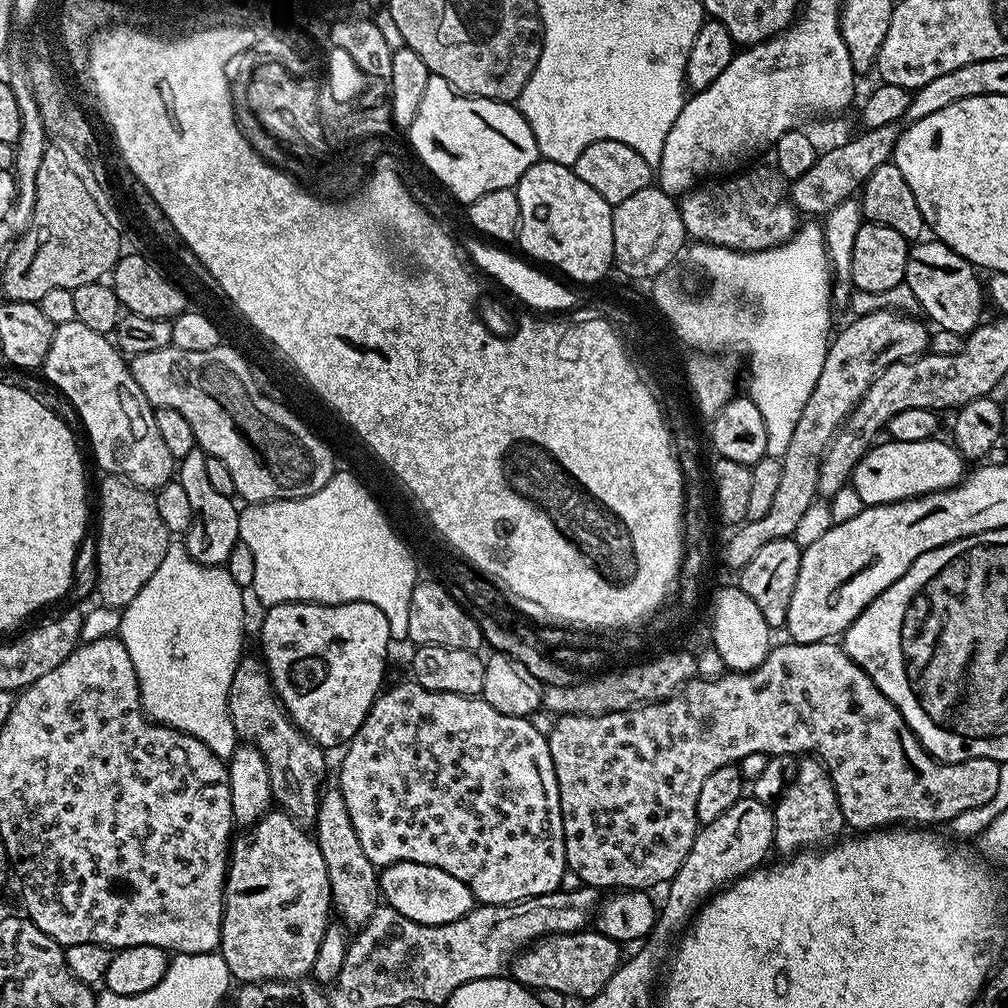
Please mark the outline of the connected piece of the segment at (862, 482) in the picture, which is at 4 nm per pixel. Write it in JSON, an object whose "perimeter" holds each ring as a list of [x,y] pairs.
{"perimeter":[[[888,438],[885,444],[880,442],[869,448],[868,453],[856,464],[850,481],[862,504],[893,504],[899,500],[956,487],[966,475],[966,461],[955,444],[940,439],[898,442]]]}

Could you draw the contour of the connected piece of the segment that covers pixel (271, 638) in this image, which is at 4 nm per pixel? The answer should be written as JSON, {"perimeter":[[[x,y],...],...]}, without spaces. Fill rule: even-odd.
{"perimeter":[[[370,602],[273,604],[265,612],[268,613],[260,624],[259,651],[268,667],[272,688],[283,702],[288,717],[325,750],[347,745],[382,691],[380,683],[384,680],[384,663],[388,660],[388,644],[392,640],[386,614]]]}

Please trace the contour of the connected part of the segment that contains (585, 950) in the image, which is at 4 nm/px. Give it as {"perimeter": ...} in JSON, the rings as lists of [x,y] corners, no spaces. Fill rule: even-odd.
{"perimeter":[[[595,930],[543,936],[535,944],[529,944],[510,965],[511,979],[533,990],[558,990],[558,993],[573,998],[581,996],[588,1001],[598,994],[606,982],[619,970],[622,963],[622,945],[614,938]]]}

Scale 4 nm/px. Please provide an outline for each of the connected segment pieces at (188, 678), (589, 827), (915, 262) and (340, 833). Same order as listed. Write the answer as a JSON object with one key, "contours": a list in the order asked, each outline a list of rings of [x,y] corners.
{"contours":[[[[172,542],[166,558],[162,558],[162,566],[154,570],[154,578],[150,578],[150,582],[142,586],[138,598],[123,609],[124,621],[118,629],[130,654],[130,662],[134,662],[136,677],[140,680],[140,700],[149,717],[157,724],[167,724],[169,728],[198,738],[225,762],[232,757],[238,743],[228,709],[228,695],[234,670],[245,651],[244,596],[234,578],[230,578],[227,567],[211,568],[194,562],[183,543]]],[[[819,640],[813,644],[777,643],[760,665],[749,672],[729,671],[723,676],[712,680],[697,678],[685,684],[675,696],[666,700],[657,700],[654,704],[641,704],[635,711],[611,712],[601,716],[562,716],[557,719],[554,730],[548,735],[550,758],[554,762],[554,774],[558,778],[558,794],[562,810],[562,826],[564,827],[564,849],[568,859],[567,867],[578,874],[581,885],[601,890],[652,890],[655,884],[667,885],[669,880],[678,874],[682,862],[686,862],[686,854],[690,854],[690,846],[694,846],[694,838],[698,831],[696,807],[698,794],[702,790],[702,782],[718,770],[718,766],[736,764],[746,754],[767,752],[769,756],[787,756],[789,754],[811,754],[823,760],[828,769],[828,777],[834,782],[834,790],[838,794],[838,806],[842,806],[842,818],[849,829],[857,828],[860,834],[887,829],[889,826],[936,826],[947,825],[962,810],[974,810],[974,806],[982,806],[994,798],[998,790],[998,770],[1000,764],[995,760],[974,758],[963,760],[957,764],[943,764],[934,759],[918,742],[918,738],[910,730],[910,726],[902,718],[902,714],[874,686],[870,674],[862,670],[844,652],[839,643]]],[[[924,238],[909,247],[904,284],[920,303],[921,310],[925,312],[923,315],[936,328],[950,330],[965,337],[979,326],[984,304],[986,306],[986,292],[982,287],[982,280],[976,275],[977,269],[969,260],[950,250],[950,246],[938,239]]],[[[328,786],[320,793],[314,835],[318,850],[322,850],[322,858],[326,862],[326,874],[332,887],[332,906],[337,916],[349,929],[359,930],[364,923],[382,906],[380,895],[380,873],[377,865],[366,858],[366,850],[362,850],[362,842],[358,842],[358,834],[354,830],[354,822],[350,822],[350,810],[346,808],[346,798],[342,796],[339,786]]]]}

